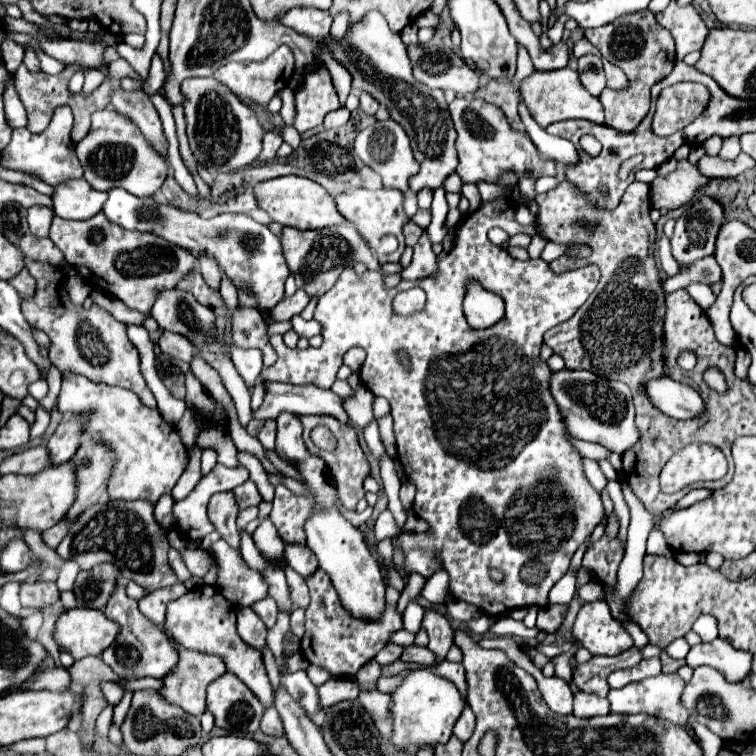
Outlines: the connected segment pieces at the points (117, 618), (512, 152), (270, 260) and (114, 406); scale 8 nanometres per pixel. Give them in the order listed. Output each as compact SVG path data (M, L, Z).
M117 584L113 596L109 598L109 602L105 606L105 616L119 624L119 636L115 638L115 644L111 644L101 654L101 660L107 662L107 666L113 672L123 676L125 680L137 680L137 678L145 678L145 676L163 678L175 670L175 666L179 662L177 648L167 640L165 632L157 624L153 624L149 618L145 618L139 612L137 602L125 594L125 588L121 584Z
M455 98L449 104L449 112L453 116L457 130L457 142L455 142L459 154L457 174L461 176L463 182L475 182L475 184L481 180L497 182L503 170L515 170L519 178L523 178L525 174L533 174L535 178L559 176L557 164L553 160L541 160L535 150L535 144L523 132L513 130L497 106L477 98L471 100Z
M113 188L107 194L109 198L103 206L103 212L111 222L117 222L127 230L151 232L189 250L191 254L213 256L217 266L235 284L239 294L239 308L265 310L281 302L289 268L281 252L279 236L275 236L265 224L259 224L243 214L219 214L213 218L203 218L197 212L181 210L171 204L159 204L153 196L139 198L127 194L123 188Z
M65 372L57 410L87 416L83 434L113 448L115 466L107 482L107 492L113 500L148 500L156 504L163 494L173 490L187 468L189 454L175 426L167 424L157 408L147 408L131 390L95 384L83 376Z

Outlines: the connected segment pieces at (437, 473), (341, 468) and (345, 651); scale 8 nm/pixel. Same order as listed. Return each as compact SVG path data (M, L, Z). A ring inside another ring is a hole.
M497 198L493 202L481 202L479 208L475 212L469 212L465 214L463 222L459 222L457 230L455 230L455 246L449 254L445 256L437 256L437 274L435 276L427 276L427 278L419 278L419 280L401 280L397 288L391 288L391 290L385 290L381 284L381 272L371 272L367 270L363 276L357 276L355 270L351 266L347 266L339 280L335 282L335 286L325 292L321 298L319 298L319 304L314 311L314 319L321 324L323 328L323 344L319 348L308 347L307 349L301 350L294 348L287 348L285 346L283 336L281 334L271 334L269 336L269 342L273 346L273 350L277 352L277 362L271 366L271 368L263 368L261 376L265 380L273 380L273 382L287 382L287 384L313 384L313 386L319 386L319 388L330 389L336 380L336 374L339 368L343 365L344 354L353 347L360 347L367 352L367 360L361 368L361 380L363 384L375 394L375 396L383 396L389 400L391 404L391 416L393 416L393 422L395 422L395 440L397 440L397 456L399 456L399 462L403 464L403 470L405 470L405 476L417 486L417 494L415 494L415 514L423 520L427 520L431 524L431 532L427 534L399 534L397 538L393 538L393 548L399 548L403 552L403 560L405 560L405 570L407 574L413 574L413 572L419 572L421 576L425 578L431 578L439 568L443 568L445 572L449 572L449 592L459 598L459 600L465 600L469 604L475 604L477 608L481 608L485 614L489 616L499 616L499 614L505 614L505 610L513 610L513 608L523 608L523 606L538 606L540 608L547 607L548 594L553 584L560 580L567 574L569 570L569 564L571 564L571 558L573 554L577 552L577 548L591 536L591 532L595 530L597 524L605 522L605 510L603 510L603 502L599 498L599 492L589 484L589 480L585 478L585 472L583 472L583 456L579 454L579 450L569 442L569 432L567 428L563 428L563 416L559 416L559 406L555 404L555 398L551 396L551 390L549 390L549 380L551 380L551 368L547 366L545 360L541 360L541 346L543 346L543 334L569 320L579 306L585 304L585 300L589 298L589 294L595 290L597 286L597 280L599 280L599 270L595 266L585 266L585 268L577 268L577 270L571 270L571 272L565 272L565 274L555 274L551 272L549 264L543 262L541 258L537 260L517 260L517 258L511 258L505 250L501 250L499 246L493 246L487 238L487 232L489 228L499 227L504 229L509 235L527 234L534 236L538 233L536 221L523 226L515 220L515 206L511 204L511 200L507 198ZM469 280L475 280L477 284L481 284L485 290L501 296L505 300L505 316L503 320L499 320L497 324L493 324L491 328L487 330L473 330L467 320L465 320L465 314L463 314L463 298L465 298L465 282ZM413 286L421 286L425 292L427 292L427 304L421 312L413 314L413 316L399 316L393 312L391 308L391 302L395 298L397 292L401 290L409 290ZM397 350L407 350L409 356L411 356L411 364L413 368L411 370L405 370L399 360L397 360ZM491 568L499 568L505 572L505 580L501 584L489 580L489 570Z
M301 416L301 422L303 422L303 440L305 442L311 442L309 438L309 432L317 426L317 424L325 424L337 438L337 450L335 452L321 452L317 450L315 456L319 456L321 460L325 460L327 468L329 468L329 478L331 482L335 484L335 488L339 490L339 498L341 502L347 506L347 508L355 508L357 502L365 496L365 490L363 490L363 480L371 474L371 468L369 468L369 462L367 462L367 456L365 452L361 450L359 446L359 440L357 440L357 432L351 424L341 424L339 420L335 420L333 416Z
M319 568L311 578L307 578L307 586L311 592L311 604L307 608L307 622L305 622L305 636L301 640L301 654L315 666L325 668L331 676L341 678L355 678L359 668L363 668L369 660L377 656L381 648L389 644L393 632L403 628L401 616L395 610L399 600L399 592L395 588L387 588L387 608L377 622L355 620L349 612L341 606L337 592L329 580L329 576Z

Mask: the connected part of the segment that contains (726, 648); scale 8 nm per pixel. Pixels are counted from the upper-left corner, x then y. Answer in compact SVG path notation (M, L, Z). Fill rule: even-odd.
M717 638L709 644L693 646L687 654L687 666L713 666L717 668L729 682L745 682L751 674L751 660L753 656L745 650L733 648L729 642Z

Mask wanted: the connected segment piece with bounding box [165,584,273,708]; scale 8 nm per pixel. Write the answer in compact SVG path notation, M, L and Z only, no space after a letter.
M201 584L193 590L189 590L185 596L173 600L167 604L167 616L165 616L165 628L167 634L183 648L197 650L205 654L215 654L223 658L227 664L227 672L233 672L243 684L251 688L251 692L261 700L265 708L273 706L273 688L265 672L263 656L259 650L245 644L235 628L235 606L223 598L223 594L215 586Z

